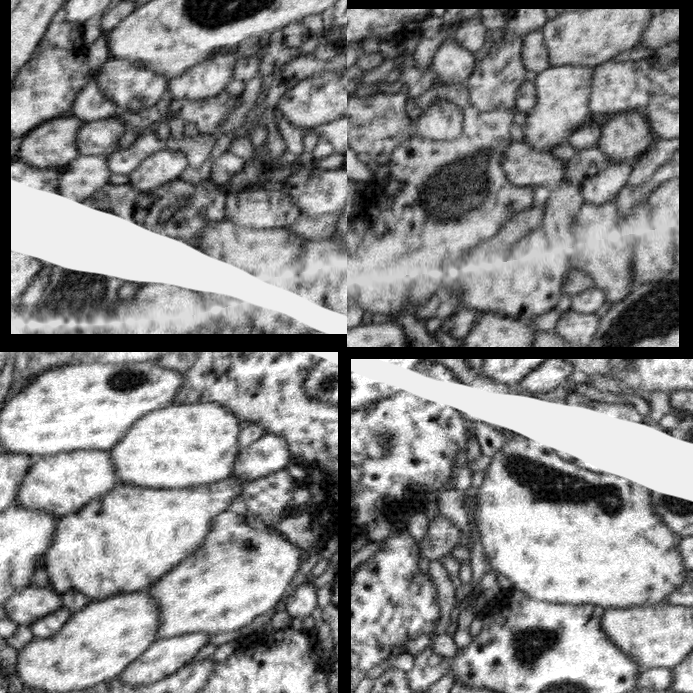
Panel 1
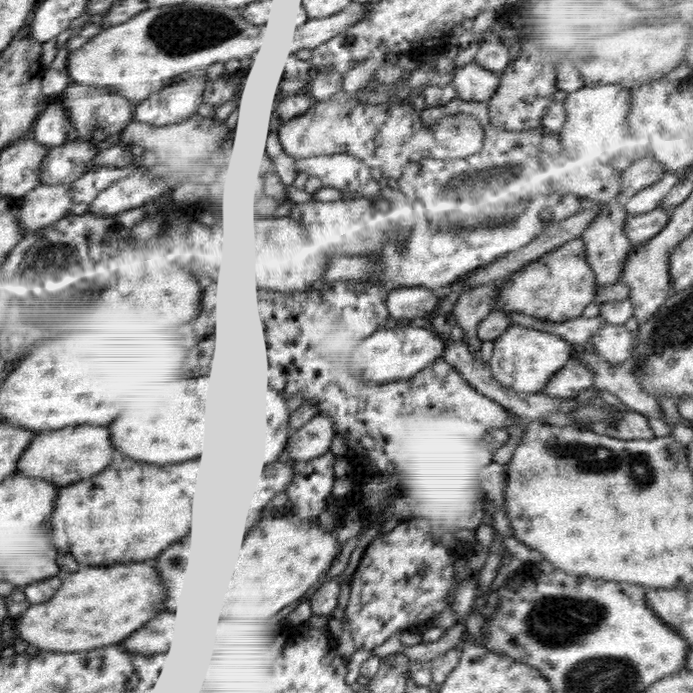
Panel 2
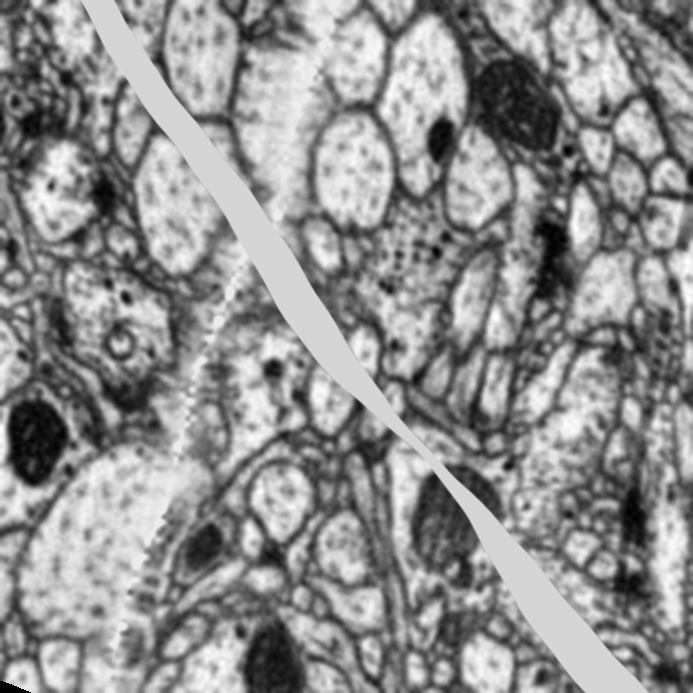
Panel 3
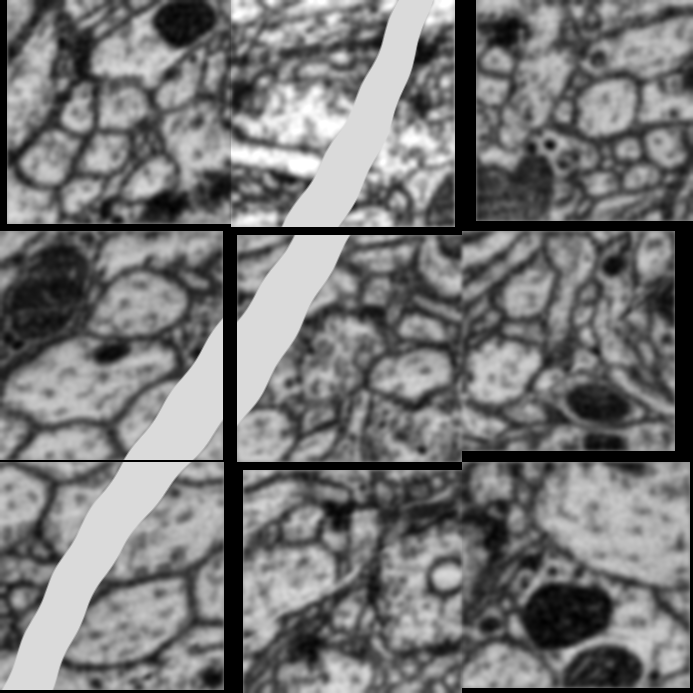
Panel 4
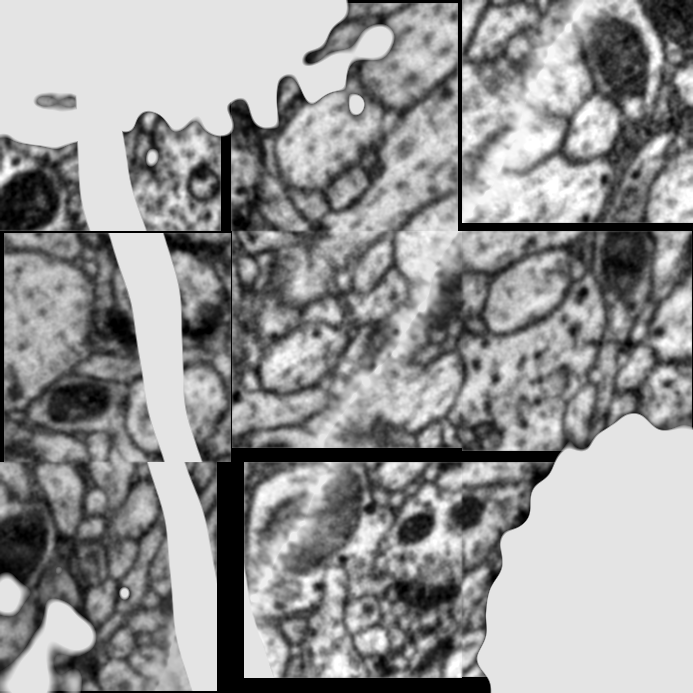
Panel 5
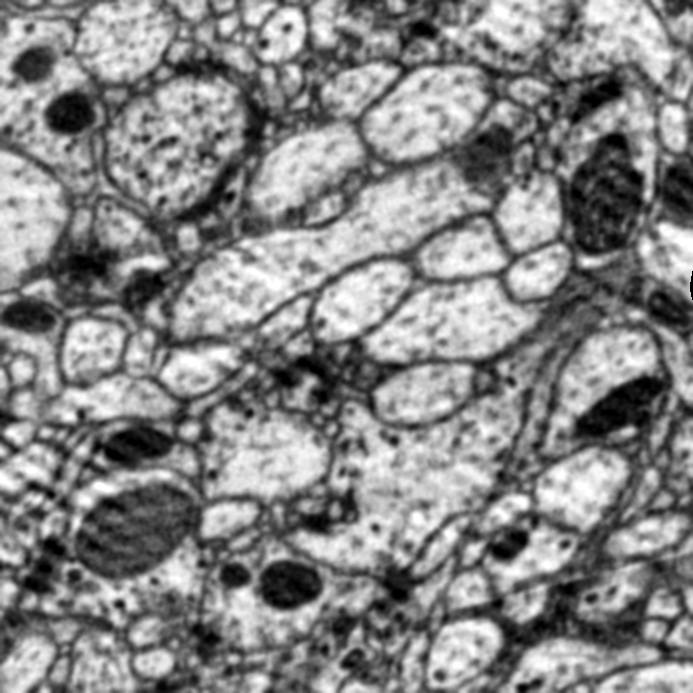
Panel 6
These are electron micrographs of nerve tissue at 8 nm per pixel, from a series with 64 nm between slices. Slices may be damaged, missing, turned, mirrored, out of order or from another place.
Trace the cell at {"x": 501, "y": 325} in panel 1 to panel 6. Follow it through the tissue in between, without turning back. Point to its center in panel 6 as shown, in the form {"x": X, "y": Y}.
{"x": 91, "y": 347}

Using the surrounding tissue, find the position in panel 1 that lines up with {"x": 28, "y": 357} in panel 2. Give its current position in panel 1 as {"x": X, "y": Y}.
{"x": 40, "y": 384}

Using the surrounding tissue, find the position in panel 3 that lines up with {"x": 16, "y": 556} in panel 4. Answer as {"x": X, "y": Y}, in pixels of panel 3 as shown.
{"x": 271, "y": 4}

